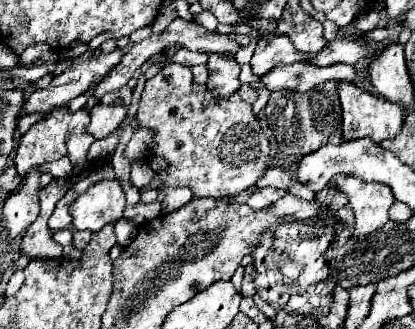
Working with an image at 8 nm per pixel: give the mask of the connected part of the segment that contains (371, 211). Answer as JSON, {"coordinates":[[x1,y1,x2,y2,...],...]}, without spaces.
{"coordinates":[[344,174,332,178,332,182,350,198,348,206,356,214,354,236,372,234,390,220,388,210,396,200,392,196,392,190,382,182,364,182,360,178]]}

